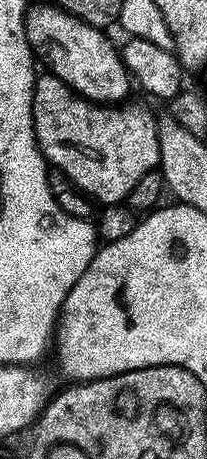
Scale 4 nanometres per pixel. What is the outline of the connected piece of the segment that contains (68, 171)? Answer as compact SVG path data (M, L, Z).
M42 72L34 79L34 131L36 132L36 140L38 146L42 150L43 156L46 157L47 163L53 169L64 172L64 176L68 176L68 180L72 180L75 190L82 191L87 198L102 206L117 206L125 203L130 197L132 188L136 188L136 184L143 176L155 173L158 170L158 161L160 160L160 136L158 135L159 119L154 118L154 114L146 106L131 101L129 104L99 104L89 102L86 98L82 98L74 90L67 88L55 74Z

